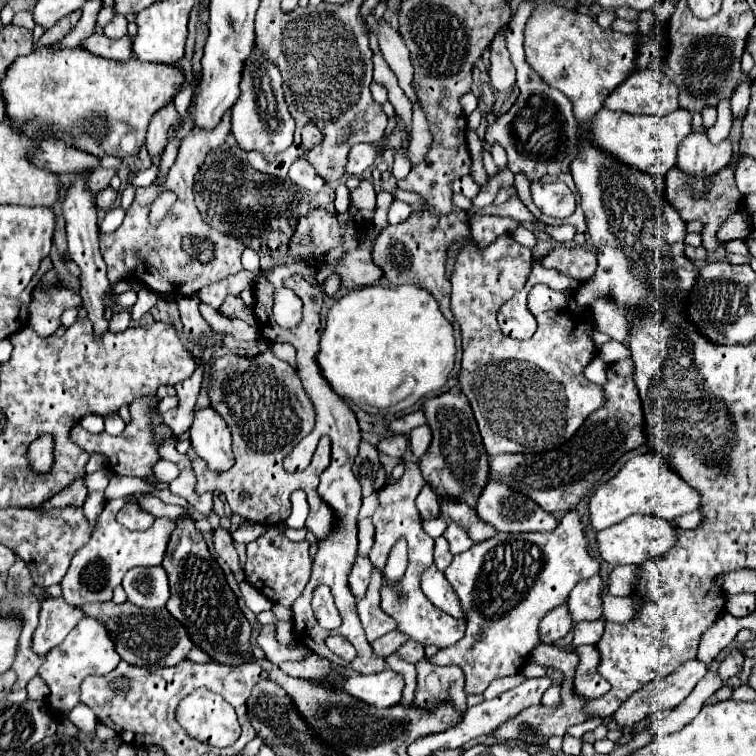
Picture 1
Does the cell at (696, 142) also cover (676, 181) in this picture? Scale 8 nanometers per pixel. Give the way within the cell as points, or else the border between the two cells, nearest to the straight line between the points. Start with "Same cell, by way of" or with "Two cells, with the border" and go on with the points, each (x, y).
Two cells, with the border (677, 166), (687, 173), (687, 182), (691, 185), (693, 194), (700, 196), (709, 190), (711, 185), (709, 178), (730, 163)

